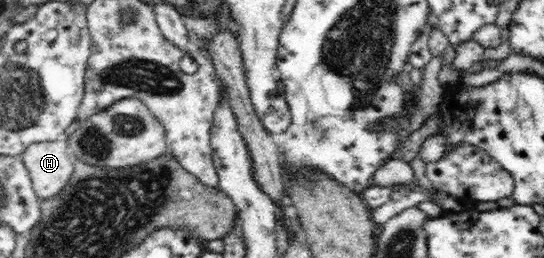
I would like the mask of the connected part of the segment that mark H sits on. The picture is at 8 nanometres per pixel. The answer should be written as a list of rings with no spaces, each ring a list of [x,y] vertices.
[[[63,139],[54,142],[32,143],[20,157],[28,169],[35,195],[42,201],[61,194],[74,174],[74,161]]]

